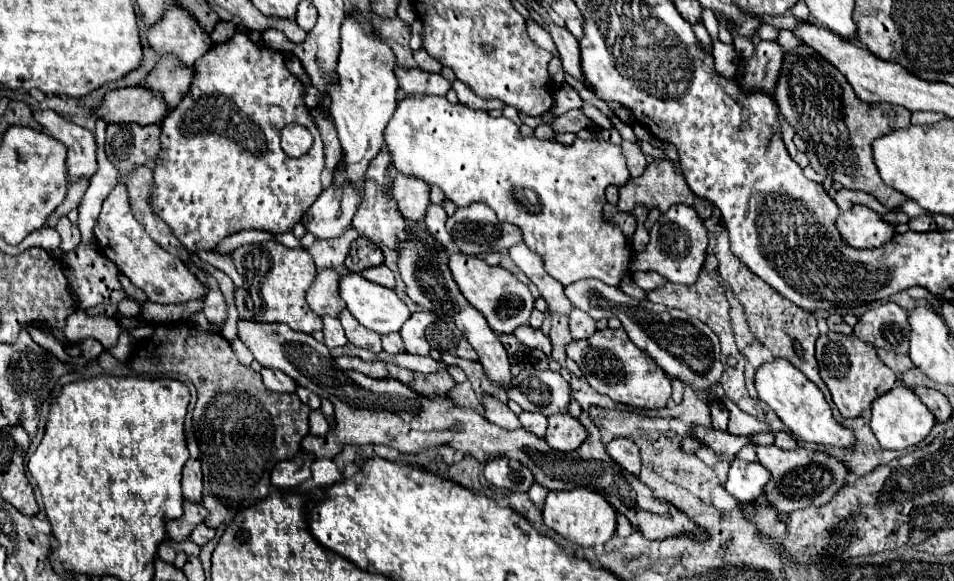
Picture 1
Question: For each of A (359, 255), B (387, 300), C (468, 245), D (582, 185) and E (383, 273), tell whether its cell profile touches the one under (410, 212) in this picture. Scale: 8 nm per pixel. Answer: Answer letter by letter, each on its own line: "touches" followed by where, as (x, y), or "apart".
A: apart
B: apart
C: apart
D: touches (409, 175)
E: apart

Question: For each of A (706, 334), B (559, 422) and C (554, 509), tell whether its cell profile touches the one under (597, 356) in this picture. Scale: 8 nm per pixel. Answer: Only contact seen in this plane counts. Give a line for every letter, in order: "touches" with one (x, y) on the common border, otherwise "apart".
A: touches (646, 352)
B: apart
C: apart

